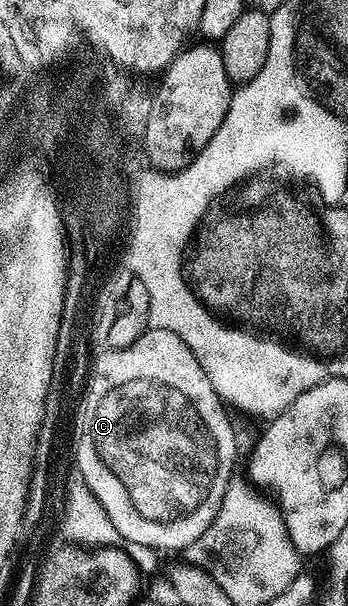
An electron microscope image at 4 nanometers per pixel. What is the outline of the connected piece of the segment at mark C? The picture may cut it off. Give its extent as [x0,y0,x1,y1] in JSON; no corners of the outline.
[72,327,238,550]

